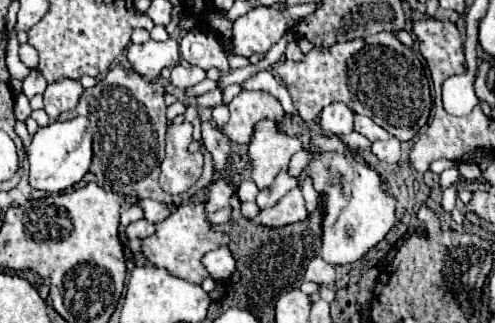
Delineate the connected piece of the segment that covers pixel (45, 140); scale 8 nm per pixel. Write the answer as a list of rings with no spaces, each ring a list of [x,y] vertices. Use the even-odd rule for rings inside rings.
[[[78,115],[68,121],[54,121],[46,127],[40,127],[30,145],[26,147],[26,157],[30,163],[30,185],[48,193],[64,191],[74,187],[90,169],[92,161],[92,133],[88,117]]]

